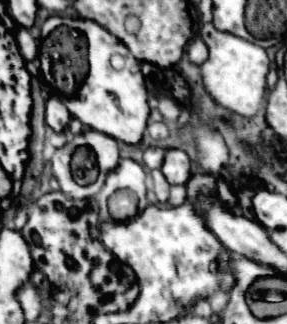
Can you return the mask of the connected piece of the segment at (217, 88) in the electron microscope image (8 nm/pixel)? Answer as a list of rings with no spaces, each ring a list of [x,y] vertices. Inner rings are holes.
[[[203,24],[199,36],[209,48],[209,58],[201,64],[201,74],[211,98],[241,116],[255,116],[265,96],[265,76],[271,64],[267,52],[231,32],[217,30],[213,24]]]

